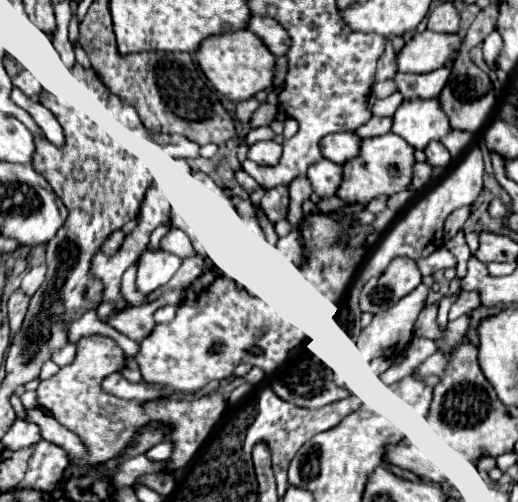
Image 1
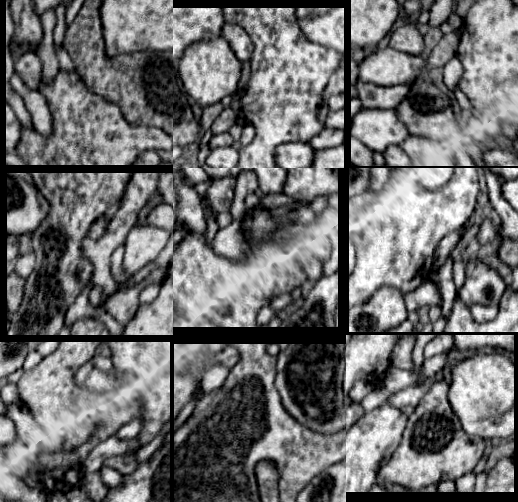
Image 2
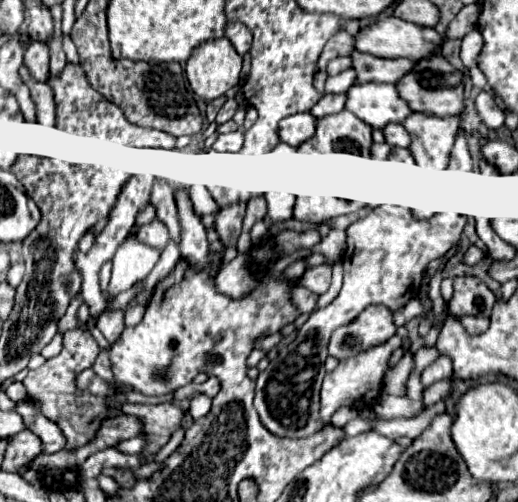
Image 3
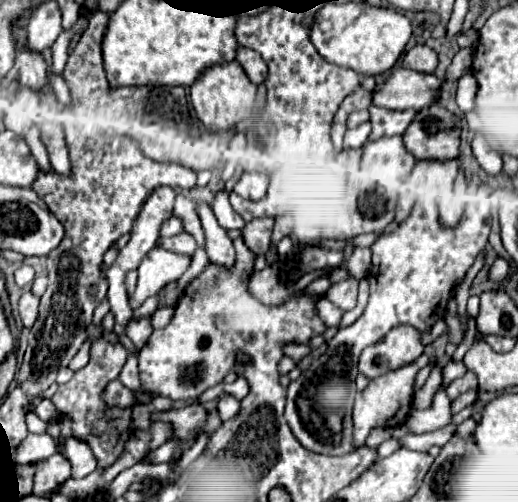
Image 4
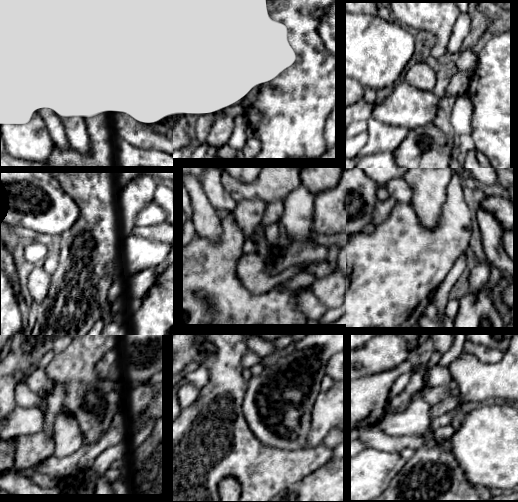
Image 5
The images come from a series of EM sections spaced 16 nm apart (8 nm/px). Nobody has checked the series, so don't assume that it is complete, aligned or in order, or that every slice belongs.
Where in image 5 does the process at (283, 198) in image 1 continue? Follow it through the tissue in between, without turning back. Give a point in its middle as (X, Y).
(248, 215)

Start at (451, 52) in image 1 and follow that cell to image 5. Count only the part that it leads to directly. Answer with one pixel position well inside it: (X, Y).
(408, 107)

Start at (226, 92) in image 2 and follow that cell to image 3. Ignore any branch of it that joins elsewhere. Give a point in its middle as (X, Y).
(213, 71)

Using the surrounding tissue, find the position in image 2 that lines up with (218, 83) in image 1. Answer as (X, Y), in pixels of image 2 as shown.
(192, 88)

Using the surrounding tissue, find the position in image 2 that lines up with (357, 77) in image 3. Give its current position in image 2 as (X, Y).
(362, 105)

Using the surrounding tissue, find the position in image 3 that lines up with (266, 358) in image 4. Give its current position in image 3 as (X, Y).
(234, 355)

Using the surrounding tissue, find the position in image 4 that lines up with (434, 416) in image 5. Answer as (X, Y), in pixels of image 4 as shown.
(457, 410)

